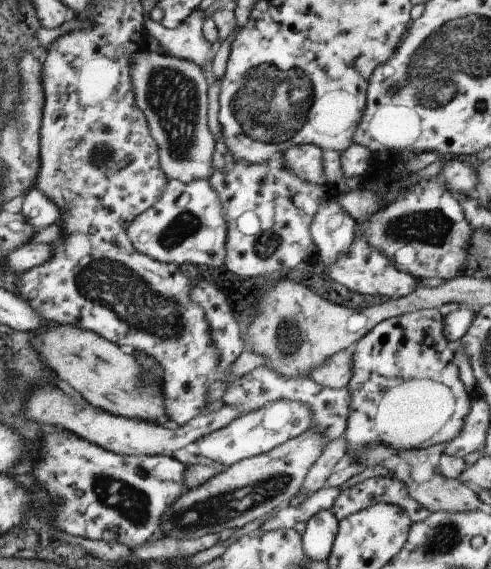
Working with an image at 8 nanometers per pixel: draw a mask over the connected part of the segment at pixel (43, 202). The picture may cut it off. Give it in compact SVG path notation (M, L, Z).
M31 189L21 200L19 213L23 214L25 222L31 224L33 228L43 229L59 222L59 216L61 216L59 206L39 190Z

